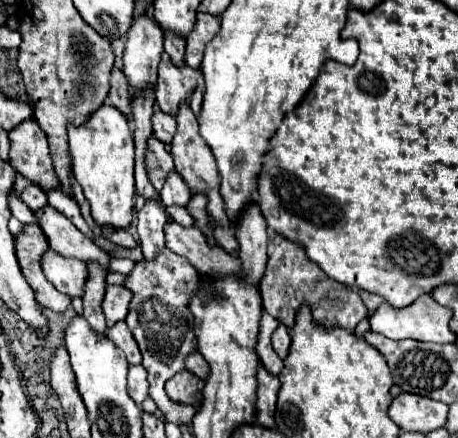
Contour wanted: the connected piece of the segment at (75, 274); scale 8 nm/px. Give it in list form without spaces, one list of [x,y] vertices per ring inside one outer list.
[[[47,249],[41,257],[41,267],[45,277],[55,285],[57,291],[69,297],[81,297],[87,279],[85,263],[73,257],[63,257],[53,249]]]

